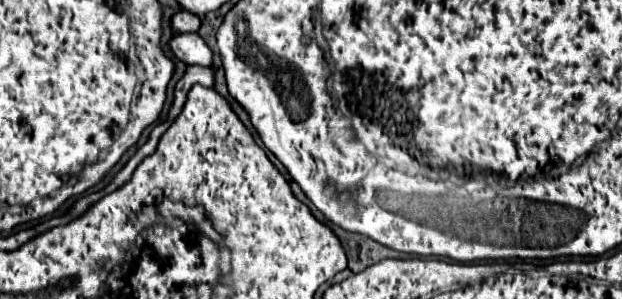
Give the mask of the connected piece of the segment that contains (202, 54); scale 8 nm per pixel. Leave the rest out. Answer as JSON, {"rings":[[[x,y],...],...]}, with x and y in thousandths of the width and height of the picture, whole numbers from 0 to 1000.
{"rings":[[[289,110],[273,137],[273,157],[280,184],[302,217],[341,224],[341,171],[318,110]]]}

